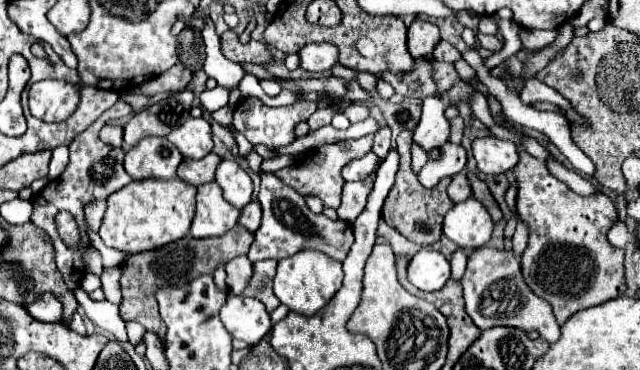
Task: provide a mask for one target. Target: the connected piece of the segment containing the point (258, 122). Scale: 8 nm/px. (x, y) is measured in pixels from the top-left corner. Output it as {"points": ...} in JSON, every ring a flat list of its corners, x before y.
{"points":[[246,97,236,105,232,125,236,127,238,133,242,133,254,145,262,143,262,145,268,145,268,147,284,147,284,145,290,145,296,139,294,127,300,121,308,121,308,117,316,109,318,109,318,105,312,103,312,101,298,101,298,103,286,105,286,107,268,107,258,97]]}

